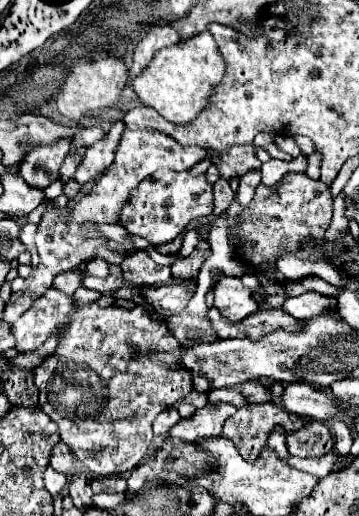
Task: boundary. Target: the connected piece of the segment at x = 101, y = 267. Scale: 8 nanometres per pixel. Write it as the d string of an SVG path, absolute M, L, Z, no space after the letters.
M91 259L91 261L87 263L85 269L79 269L79 275L81 275L81 277L85 277L85 275L107 277L107 269L109 269L107 261L103 261L103 259Z

